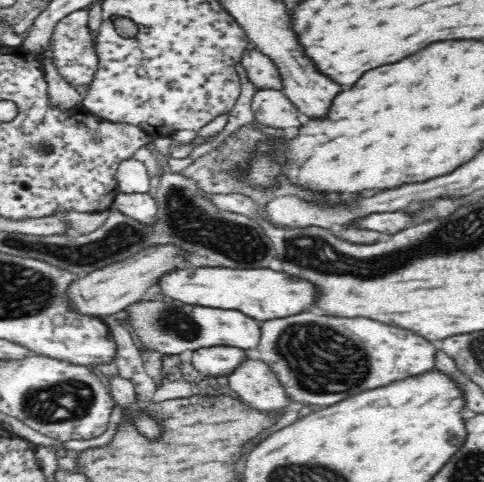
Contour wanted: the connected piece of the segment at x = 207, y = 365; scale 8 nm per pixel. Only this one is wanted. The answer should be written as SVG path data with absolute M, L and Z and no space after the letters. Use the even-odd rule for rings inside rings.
M228 346L198 348L192 354L192 366L204 378L228 378L228 374L234 372L240 360L248 356L250 356L248 352L238 350L238 348L228 348Z

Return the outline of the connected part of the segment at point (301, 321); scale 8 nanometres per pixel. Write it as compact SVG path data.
M312 312L270 320L262 324L262 340L256 348L254 356L266 364L270 364L272 372L276 374L282 390L290 400L302 404L314 404L322 408L332 408L340 400L356 396L364 390L372 390L378 386L386 386L396 380L404 380L434 368L434 354L436 348L422 340L422 336L402 330L398 326L380 324L370 318L338 318L338 316L318 316Z

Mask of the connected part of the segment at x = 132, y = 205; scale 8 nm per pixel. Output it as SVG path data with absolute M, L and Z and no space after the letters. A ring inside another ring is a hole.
M118 192L110 204L110 210L136 220L144 228L154 228L158 224L158 202L150 194Z

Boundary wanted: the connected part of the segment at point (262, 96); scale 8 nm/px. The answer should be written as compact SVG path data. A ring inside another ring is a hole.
M258 88L252 102L252 110L258 124L266 124L272 128L298 128L300 126L300 122L296 120L298 108L282 90Z

